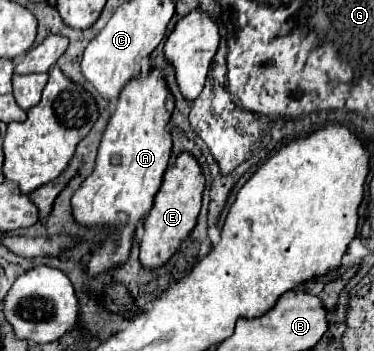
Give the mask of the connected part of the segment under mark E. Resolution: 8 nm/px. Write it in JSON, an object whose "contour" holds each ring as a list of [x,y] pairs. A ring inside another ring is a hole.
{"contour":[[[182,152],[172,158],[172,164],[164,172],[162,186],[154,196],[154,206],[144,224],[144,236],[140,240],[140,262],[146,268],[156,268],[170,260],[170,256],[178,250],[182,240],[192,232],[196,226],[196,218],[202,206],[202,192],[206,186],[206,178],[198,160],[190,152]]]}

